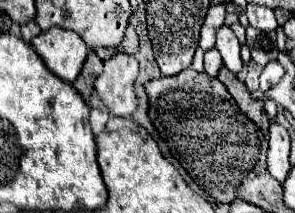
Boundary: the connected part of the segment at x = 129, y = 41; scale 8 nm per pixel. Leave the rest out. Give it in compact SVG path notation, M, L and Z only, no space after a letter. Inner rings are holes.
M129 26L129 28L131 28L131 30L127 30L127 34L125 34L123 42L119 44L119 52L125 52L125 54L135 54L135 52L139 50L139 38L137 38L137 34L135 34L133 26Z

